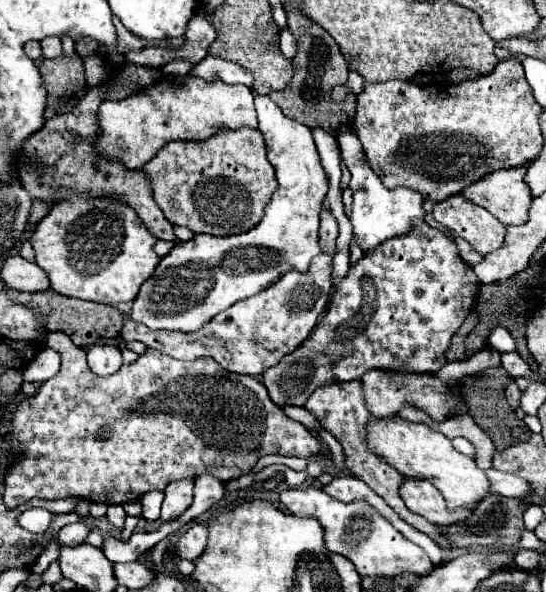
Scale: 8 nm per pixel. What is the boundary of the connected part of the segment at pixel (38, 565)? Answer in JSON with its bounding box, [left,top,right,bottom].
[31,540,59,575]

